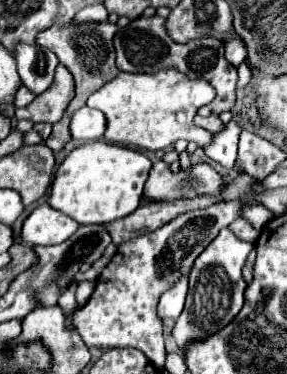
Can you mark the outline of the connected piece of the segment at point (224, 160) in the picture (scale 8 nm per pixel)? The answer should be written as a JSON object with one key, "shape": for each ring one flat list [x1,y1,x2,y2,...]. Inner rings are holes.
{"shape":[[229,121,225,125,225,131,213,135,213,143,205,149,209,159,217,159,227,169,233,169,235,157,237,157,237,143,239,143,241,127,235,121]]}

